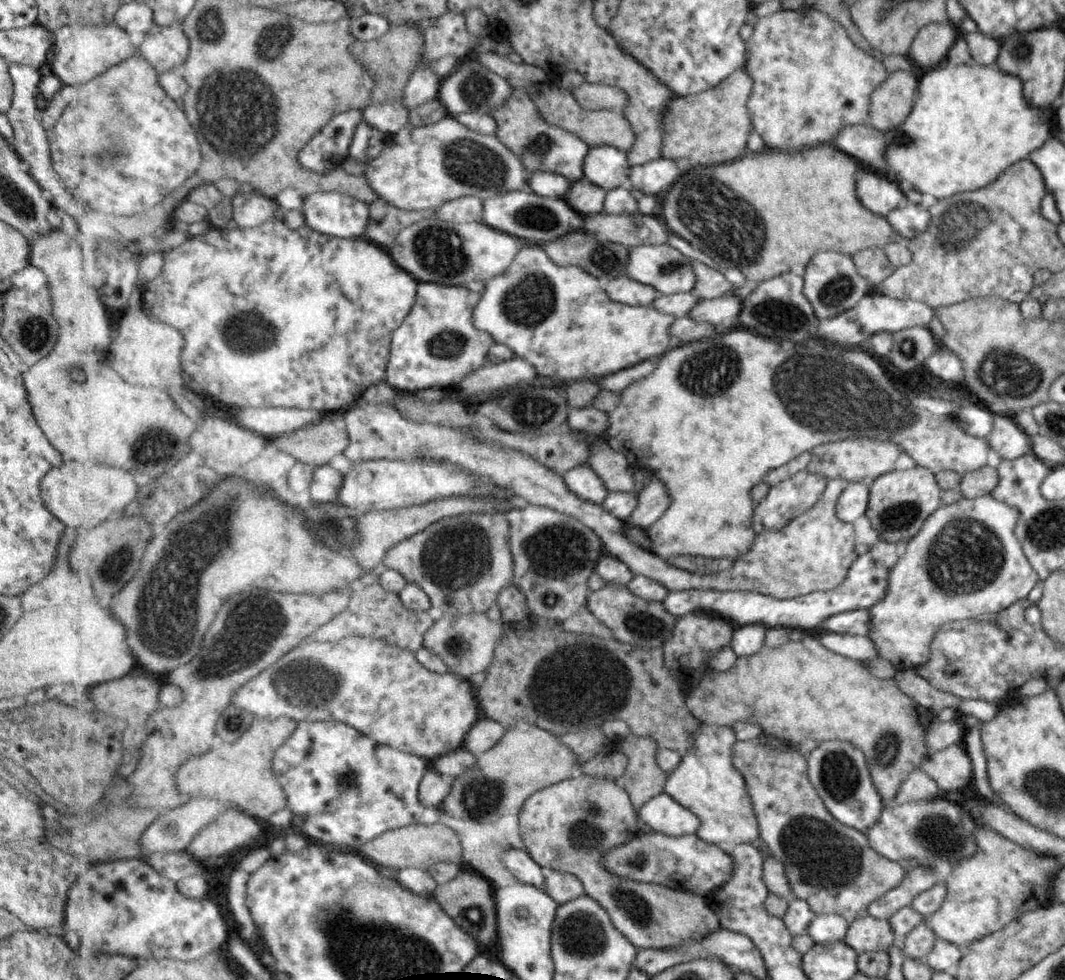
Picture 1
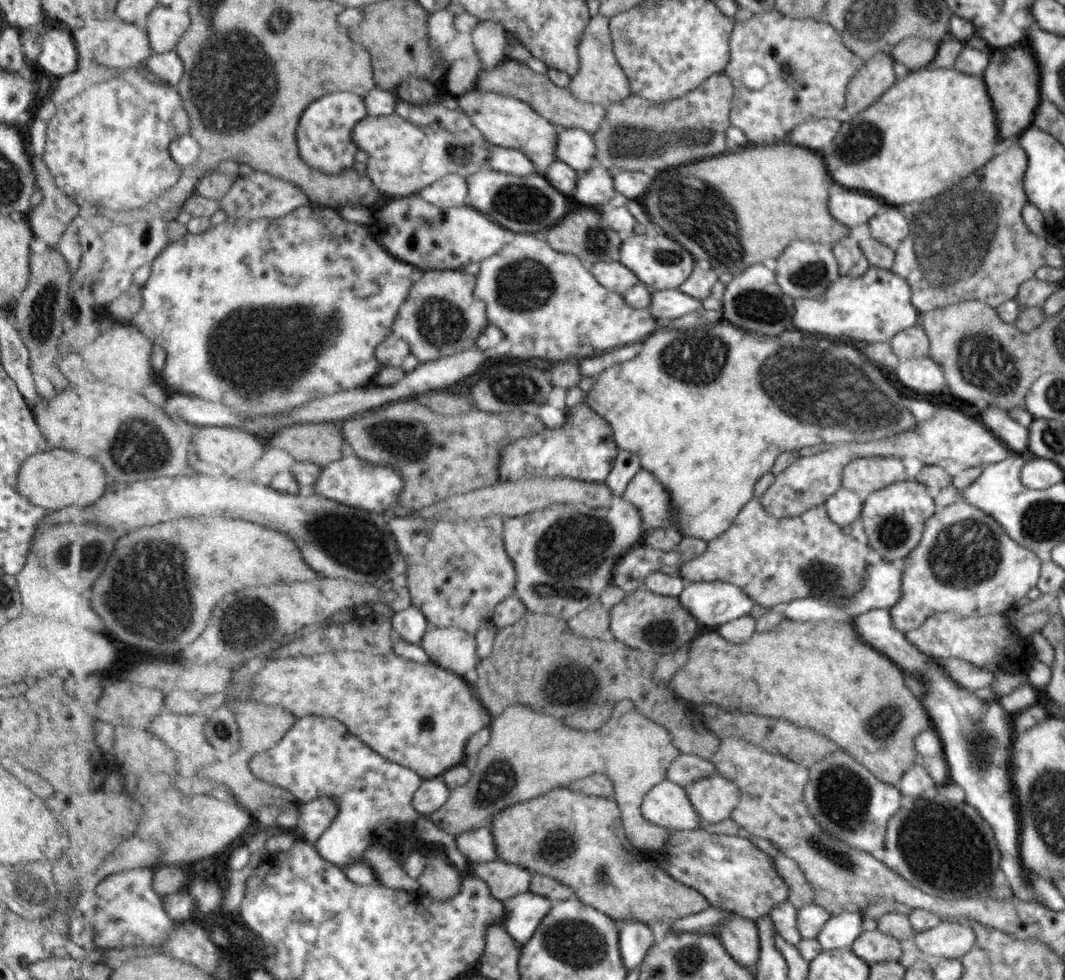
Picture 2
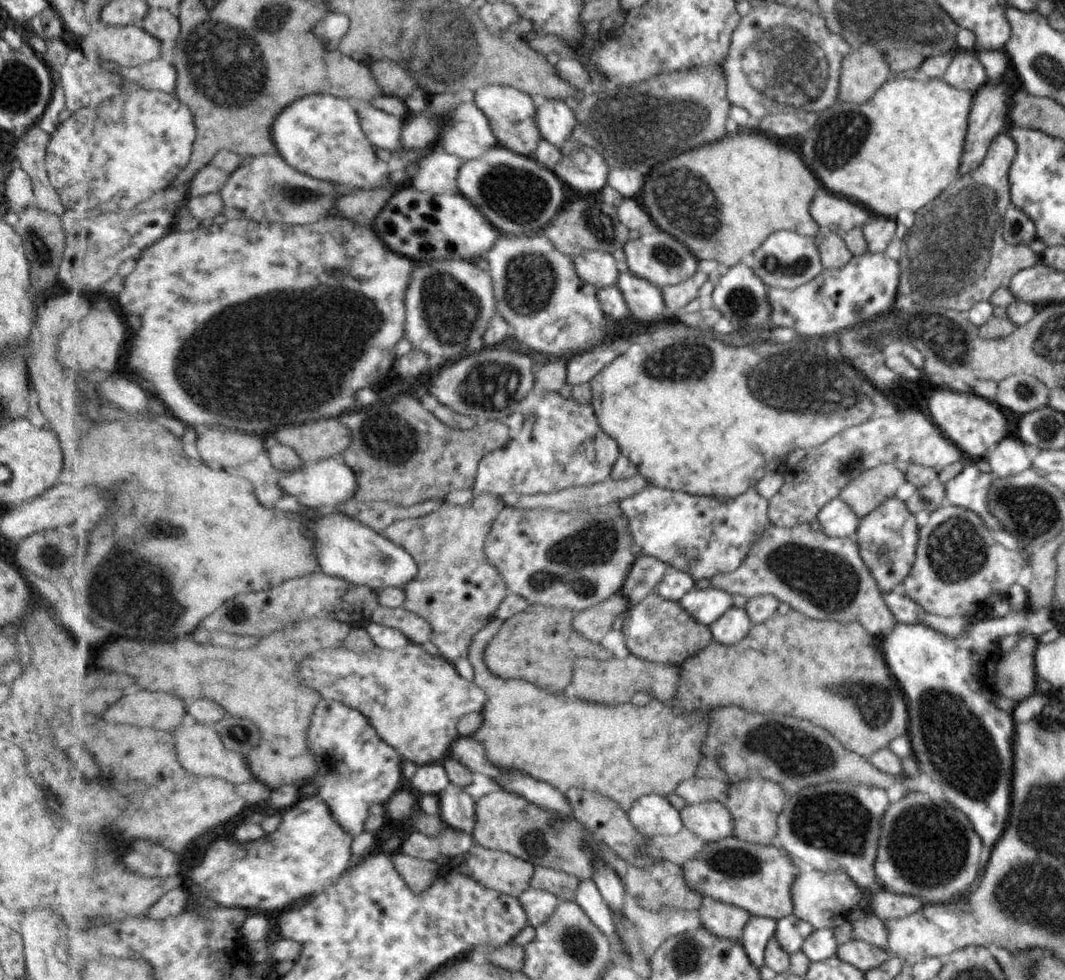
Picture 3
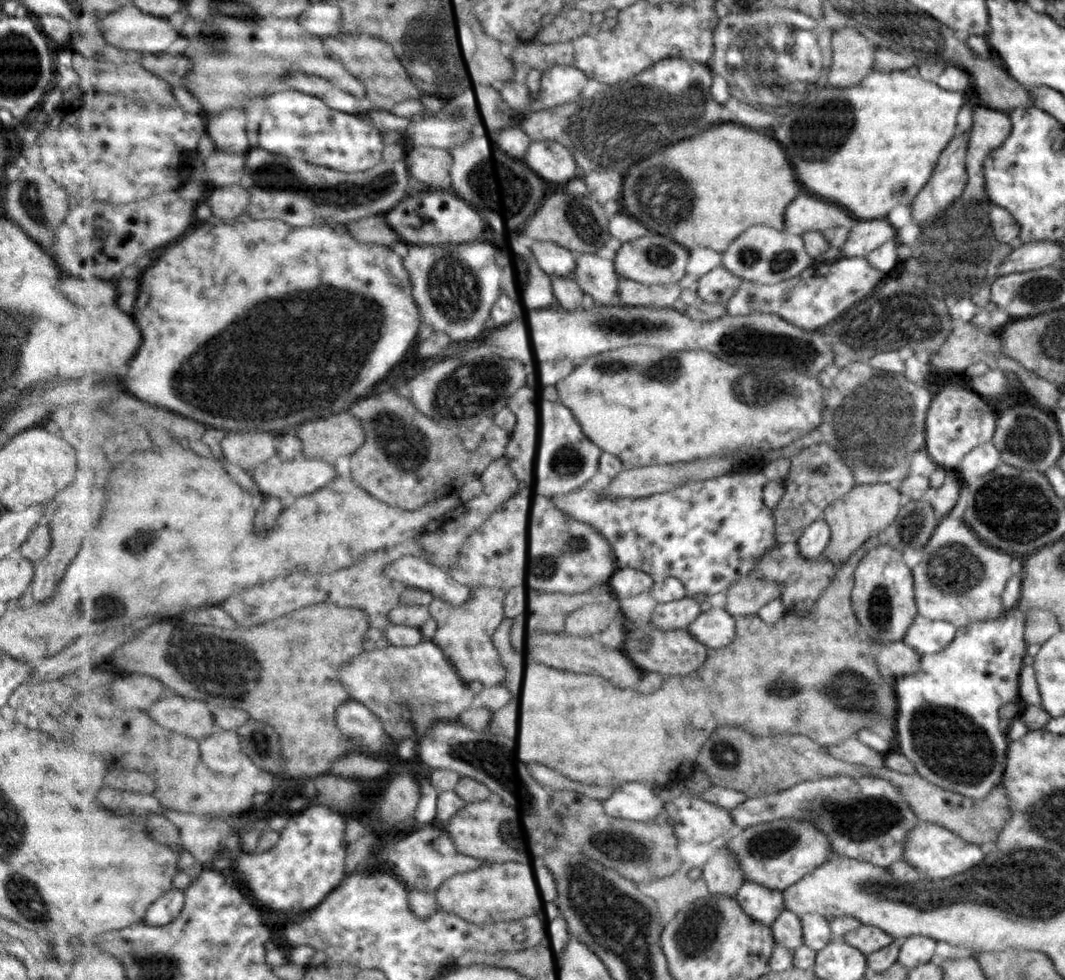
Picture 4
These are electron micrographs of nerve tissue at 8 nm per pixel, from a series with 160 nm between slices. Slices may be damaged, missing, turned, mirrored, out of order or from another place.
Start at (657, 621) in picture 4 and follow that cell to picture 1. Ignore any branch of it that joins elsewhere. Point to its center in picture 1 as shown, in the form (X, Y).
(866, 586)

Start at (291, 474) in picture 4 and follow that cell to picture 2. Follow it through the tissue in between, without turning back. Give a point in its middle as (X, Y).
(353, 481)

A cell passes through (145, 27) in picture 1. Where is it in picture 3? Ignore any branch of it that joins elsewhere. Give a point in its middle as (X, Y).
(130, 8)

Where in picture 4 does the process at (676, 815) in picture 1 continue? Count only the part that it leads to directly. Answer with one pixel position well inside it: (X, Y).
(637, 802)

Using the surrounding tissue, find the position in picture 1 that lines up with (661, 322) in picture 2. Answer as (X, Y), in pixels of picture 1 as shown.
(666, 327)

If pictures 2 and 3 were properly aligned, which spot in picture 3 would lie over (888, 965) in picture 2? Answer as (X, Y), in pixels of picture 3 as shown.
(875, 969)

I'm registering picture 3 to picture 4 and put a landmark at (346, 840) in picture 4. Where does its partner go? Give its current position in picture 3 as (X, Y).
(339, 829)

